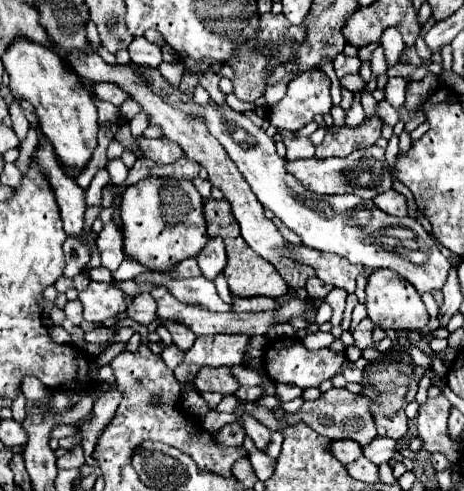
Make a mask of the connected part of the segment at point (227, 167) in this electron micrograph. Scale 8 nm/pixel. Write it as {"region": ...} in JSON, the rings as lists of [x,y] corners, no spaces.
{"region":[[[71,51],[71,65],[73,69],[79,73],[79,77],[87,79],[87,81],[109,81],[119,85],[121,89],[125,89],[127,93],[131,93],[131,99],[135,99],[143,111],[151,117],[151,125],[157,125],[163,129],[163,135],[175,143],[179,143],[185,149],[185,155],[193,161],[197,161],[201,167],[207,169],[209,173],[209,181],[213,187],[219,187],[225,195],[225,199],[231,203],[233,207],[233,215],[237,219],[237,223],[241,225],[241,235],[245,239],[245,243],[263,259],[267,259],[277,271],[279,275],[287,281],[289,289],[299,289],[305,287],[305,281],[309,277],[315,275],[315,271],[307,265],[301,265],[289,257],[283,257],[279,253],[279,249],[283,249],[283,245],[287,245],[287,241],[281,237],[281,233],[277,231],[275,223],[271,219],[265,217],[265,209],[263,205],[259,205],[259,199],[255,197],[255,193],[251,193],[251,187],[247,185],[245,177],[239,173],[237,165],[231,161],[231,157],[227,157],[227,151],[223,149],[223,145],[219,145],[219,141],[215,137],[209,135],[207,127],[203,125],[201,119],[193,119],[187,117],[185,113],[181,113],[179,109],[173,109],[171,105],[167,105],[159,95],[155,95],[151,91],[151,87],[139,77],[139,73],[135,69],[131,69],[129,65],[109,65],[105,63],[97,53],[81,53],[81,51]]]}

